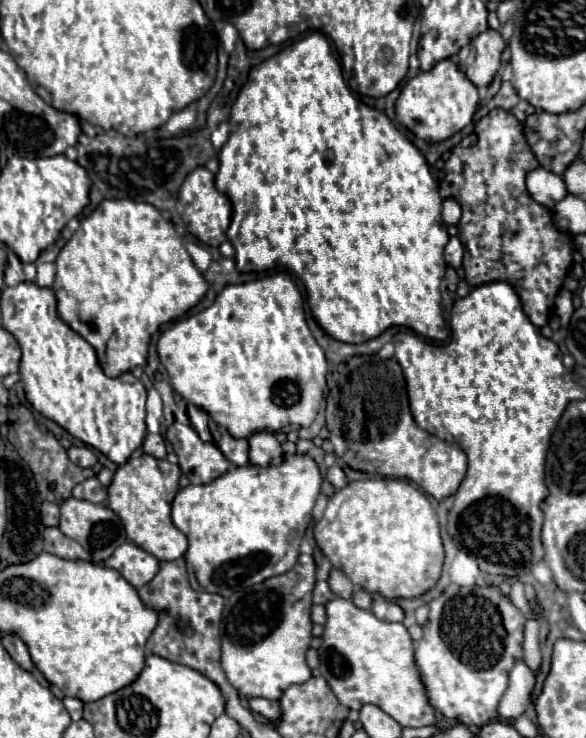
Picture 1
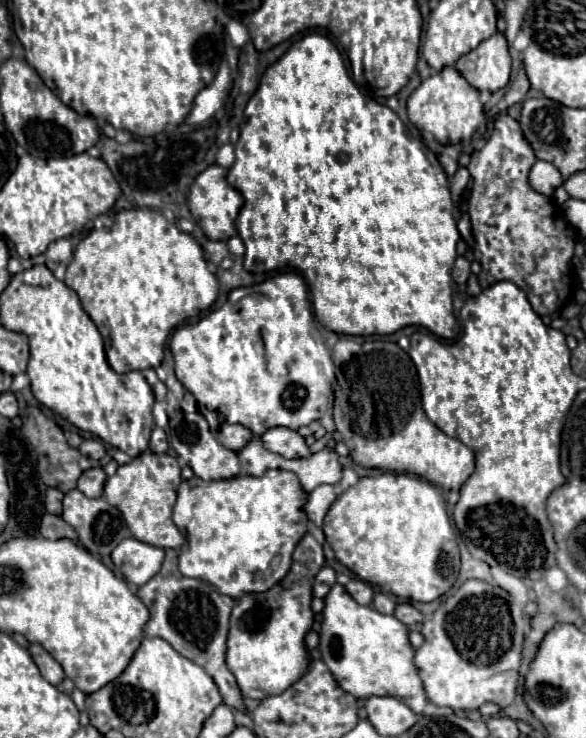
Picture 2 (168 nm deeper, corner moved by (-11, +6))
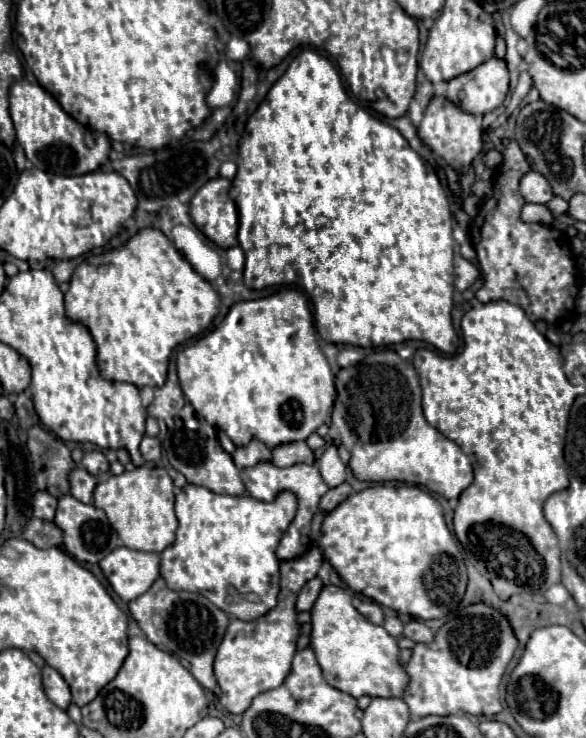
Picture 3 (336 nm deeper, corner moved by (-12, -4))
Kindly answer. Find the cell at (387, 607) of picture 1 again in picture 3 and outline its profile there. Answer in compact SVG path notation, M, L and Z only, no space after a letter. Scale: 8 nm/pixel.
M412 619L410 623L406 623L404 627L404 637L416 641L416 643L430 643L434 639L434 631L428 629L422 621Z

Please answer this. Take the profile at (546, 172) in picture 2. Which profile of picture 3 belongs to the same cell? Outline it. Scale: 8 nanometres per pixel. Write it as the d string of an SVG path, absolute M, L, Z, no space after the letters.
M528 171L520 179L520 193L526 203L542 203L542 205L554 197L550 183L538 171Z

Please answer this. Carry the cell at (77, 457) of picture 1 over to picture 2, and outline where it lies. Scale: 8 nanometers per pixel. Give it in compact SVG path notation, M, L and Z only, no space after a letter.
M87 439L87 441L83 441L83 443L79 445L79 451L81 451L85 457L91 457L91 459L95 459L95 461L99 461L99 459L105 457L105 447L103 447L103 443L97 441L97 439Z

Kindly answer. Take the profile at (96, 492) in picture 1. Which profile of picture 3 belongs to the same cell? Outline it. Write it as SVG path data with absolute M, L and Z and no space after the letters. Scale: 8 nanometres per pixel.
M84 467L72 469L72 475L68 475L68 481L70 481L72 497L76 497L82 503L92 503L92 491L98 481L88 471L84 471Z

